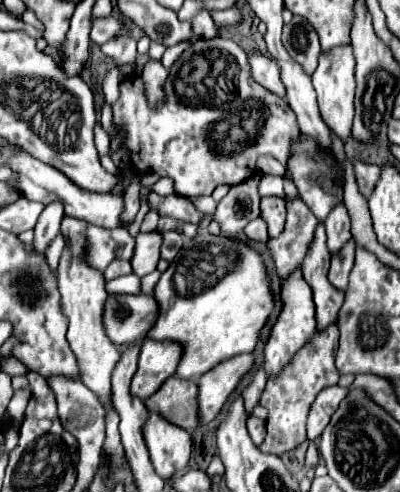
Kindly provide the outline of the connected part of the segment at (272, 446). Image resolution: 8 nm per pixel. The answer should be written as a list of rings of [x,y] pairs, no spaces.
[[[329,325],[325,331],[317,331],[315,337],[293,357],[291,365],[283,369],[281,375],[267,381],[267,387],[261,395],[261,405],[269,411],[267,421],[267,437],[263,445],[259,447],[263,453],[275,453],[281,455],[285,451],[295,449],[301,445],[305,435],[305,419],[311,403],[315,401],[317,393],[329,385],[337,385],[339,373],[335,369],[335,351],[337,351],[339,331],[337,325]]]

